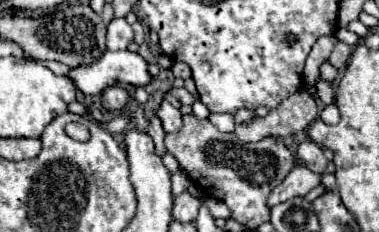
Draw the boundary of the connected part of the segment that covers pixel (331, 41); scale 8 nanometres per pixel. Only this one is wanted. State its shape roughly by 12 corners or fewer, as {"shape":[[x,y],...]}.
{"shape":[[334,34],[322,36],[308,54],[304,76],[316,84],[318,68],[336,44]]}

